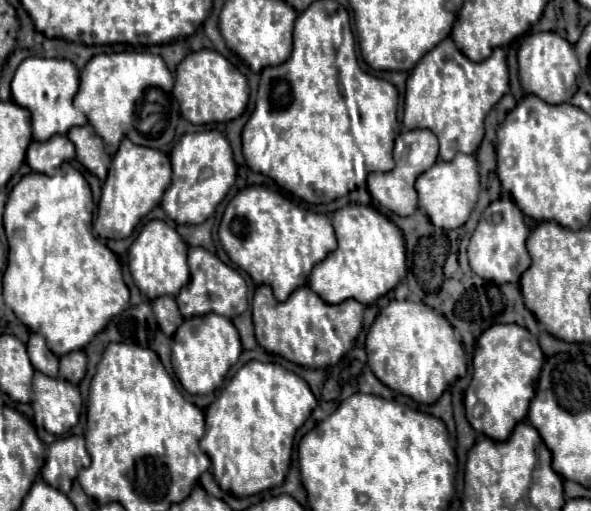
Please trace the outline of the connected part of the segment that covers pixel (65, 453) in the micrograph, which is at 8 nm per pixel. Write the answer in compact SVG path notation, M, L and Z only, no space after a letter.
M68 436L48 446L48 458L42 468L42 480L52 488L68 494L80 468L90 464L82 436Z

